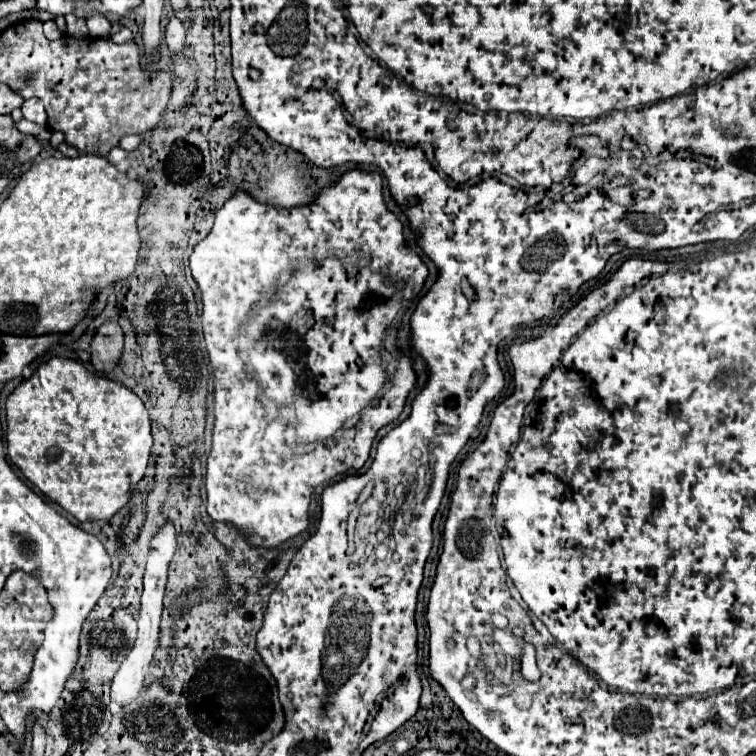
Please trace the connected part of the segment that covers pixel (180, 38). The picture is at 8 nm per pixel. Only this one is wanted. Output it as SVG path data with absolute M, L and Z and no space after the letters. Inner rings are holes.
M173 16L169 20L169 24L165 26L165 40L167 40L171 54L183 52L183 48L185 48L185 28L183 28L183 24L177 16Z

